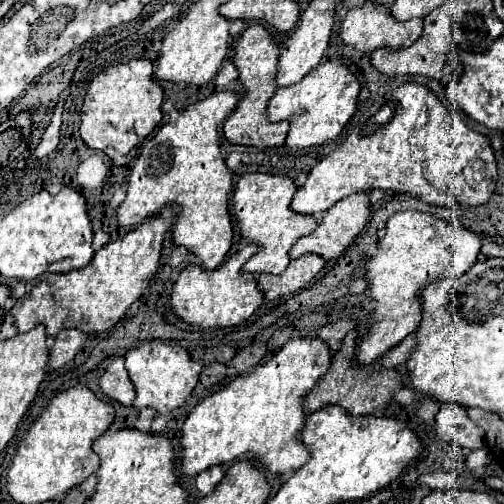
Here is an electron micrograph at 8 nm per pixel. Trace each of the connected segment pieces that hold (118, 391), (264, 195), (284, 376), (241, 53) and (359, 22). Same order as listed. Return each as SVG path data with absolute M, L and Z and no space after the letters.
M115 357L111 365L105 369L105 373L99 379L101 391L121 403L121 405L131 405L133 403L133 383L129 383L129 377L125 375L125 359Z
M247 173L243 175L233 191L233 217L241 231L243 241L255 243L261 247L243 267L245 273L271 273L281 275L289 265L289 249L291 245L313 233L317 229L317 221L311 215L295 213L289 205L295 195L295 183L285 175L265 175L265 173Z
M291 339L267 363L235 377L221 391L199 401L181 427L181 473L195 477L201 471L229 461L253 459L273 475L287 475L309 461L309 451L297 439L305 421L303 397L325 375L331 351L321 339Z
M251 25L235 45L235 55L233 55L233 65L239 71L239 83L245 89L243 99L237 103L233 109L233 115L227 117L223 123L223 135L229 143L233 145L251 145L259 149L267 147L279 147L285 143L289 123L269 123L267 121L267 101L273 97L277 85L273 85L275 73L277 73L277 57L279 57L279 47L273 41L273 35L261 27L261 25Z
M369 3L355 7L349 11L341 23L339 37L347 47L353 47L361 53L373 53L375 49L403 49L415 43L415 39L421 35L421 23L423 19L411 19L405 23L397 23L393 15L389 15L387 7L369 7Z

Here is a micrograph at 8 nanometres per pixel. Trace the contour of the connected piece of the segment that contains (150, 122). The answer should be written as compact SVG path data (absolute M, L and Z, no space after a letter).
M147 59L129 61L101 71L89 85L81 107L79 133L87 147L103 151L113 165L129 165L131 151L153 133L163 113L163 89L153 79L153 65Z

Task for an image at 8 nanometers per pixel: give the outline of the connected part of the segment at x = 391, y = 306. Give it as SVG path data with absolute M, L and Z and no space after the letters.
M401 211L395 213L387 221L385 237L379 241L377 253L365 263L365 279L371 289L371 299L377 303L377 307L371 311L371 321L367 335L363 335L355 359L359 365L369 365L375 363L385 351L401 343L409 333L417 329L417 323L421 319L421 303L419 303L419 293L433 281L433 279L443 279L443 277L453 277L459 279L465 275L465 271L477 261L479 249L481 249L481 239L471 233L469 229L463 229L459 225L447 225L441 219L435 219L433 215L425 215L419 211Z

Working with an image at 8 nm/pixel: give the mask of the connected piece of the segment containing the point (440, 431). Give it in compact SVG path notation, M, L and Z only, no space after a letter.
M453 403L441 405L441 409L435 417L433 431L435 431L437 439L441 439L443 443L451 443L451 445L465 447L465 449L471 449L471 451L485 447L485 441L483 441L485 435L481 431L481 427L477 427L467 417L465 409L453 407Z

